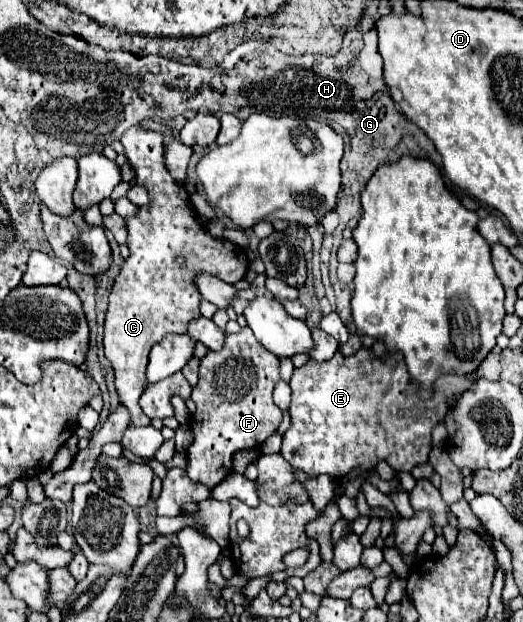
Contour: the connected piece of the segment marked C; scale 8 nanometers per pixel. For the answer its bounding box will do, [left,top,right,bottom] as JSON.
[103,126,249,426]

